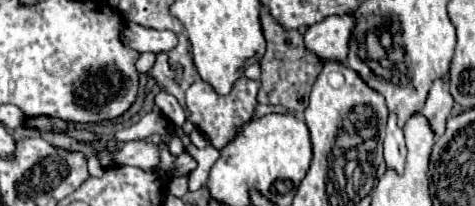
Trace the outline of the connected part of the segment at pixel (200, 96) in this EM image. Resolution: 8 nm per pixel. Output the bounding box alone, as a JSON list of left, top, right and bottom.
[187,77,259,149]

